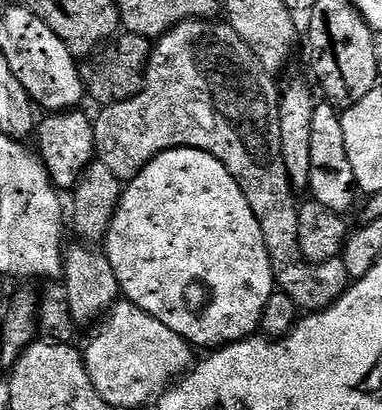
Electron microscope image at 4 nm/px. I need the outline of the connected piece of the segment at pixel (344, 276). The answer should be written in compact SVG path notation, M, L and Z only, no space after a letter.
M194 18L190 22L176 24L153 43L150 60L146 64L146 82L142 86L141 92L123 102L117 102L111 106L103 106L97 111L99 113L98 118L96 114L93 119L94 153L97 161L108 164L110 171L117 178L123 180L137 179L138 175L143 173L146 167L153 163L155 158L162 157L162 154L169 150L199 150L200 152L208 152L211 158L220 160L220 164L224 164L224 168L228 168L228 172L232 172L234 182L240 184L240 188L244 192L252 212L258 217L260 232L264 232L264 244L268 248L268 256L272 264L272 272L274 273L277 289L283 290L288 296L292 296L292 300L296 300L299 311L317 312L319 310L327 310L336 300L340 300L340 296L344 291L350 289L352 279L348 276L348 268L344 268L341 257L333 258L327 262L315 262L311 265L302 257L297 245L292 244L292 236L297 235L298 232L298 207L300 202L299 199L294 199L296 191L288 180L288 168L284 168L284 152L280 152L280 116L278 115L280 90L277 85L274 87L274 82L270 78L273 78L271 71L262 67L260 60L252 52L252 48L248 48L248 44L244 44L244 40L240 40L240 36L236 36L234 29L225 21Z

